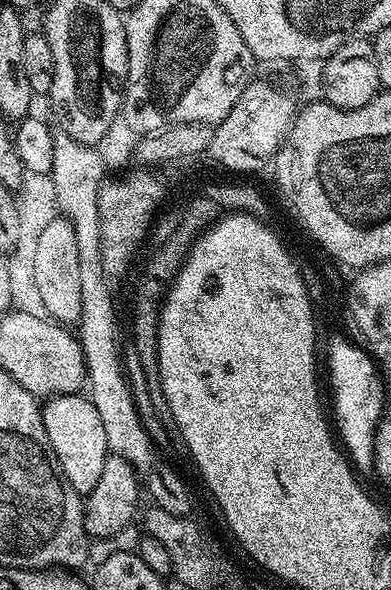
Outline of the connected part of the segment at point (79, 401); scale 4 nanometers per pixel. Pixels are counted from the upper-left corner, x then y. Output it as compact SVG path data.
M84 394L55 395L44 400L41 420L45 426L45 436L49 450L68 486L84 497L95 489L103 473L103 461L111 454L107 437L103 433L103 421L95 409L92 398Z

